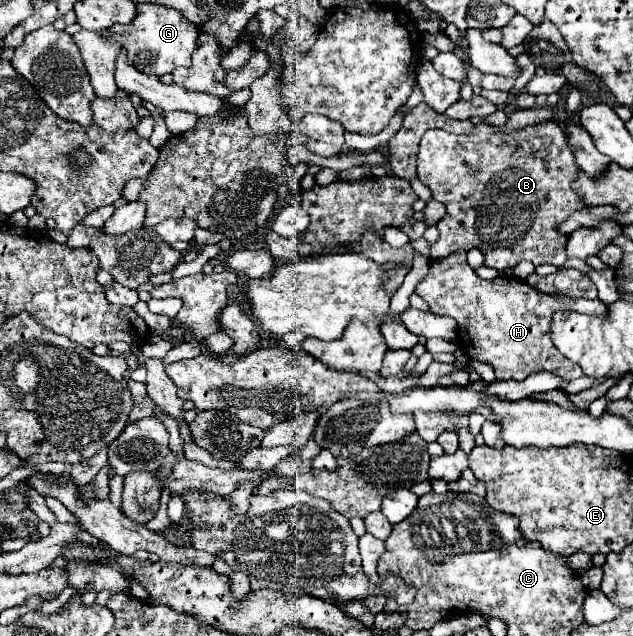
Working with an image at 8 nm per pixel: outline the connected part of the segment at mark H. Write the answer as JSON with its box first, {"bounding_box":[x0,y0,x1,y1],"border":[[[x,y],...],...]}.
{"bounding_box":[416,252,606,380],"border":[[[454,252],[444,260],[432,260],[430,272],[416,286],[416,294],[424,298],[430,312],[440,316],[452,316],[458,322],[458,346],[470,360],[480,360],[494,366],[498,380],[526,380],[536,372],[550,372],[564,380],[584,375],[578,365],[554,348],[550,336],[550,322],[558,310],[578,310],[584,314],[606,312],[606,306],[596,300],[552,296],[544,294],[514,276],[498,276],[494,280],[482,280],[466,262],[466,252]]]}

